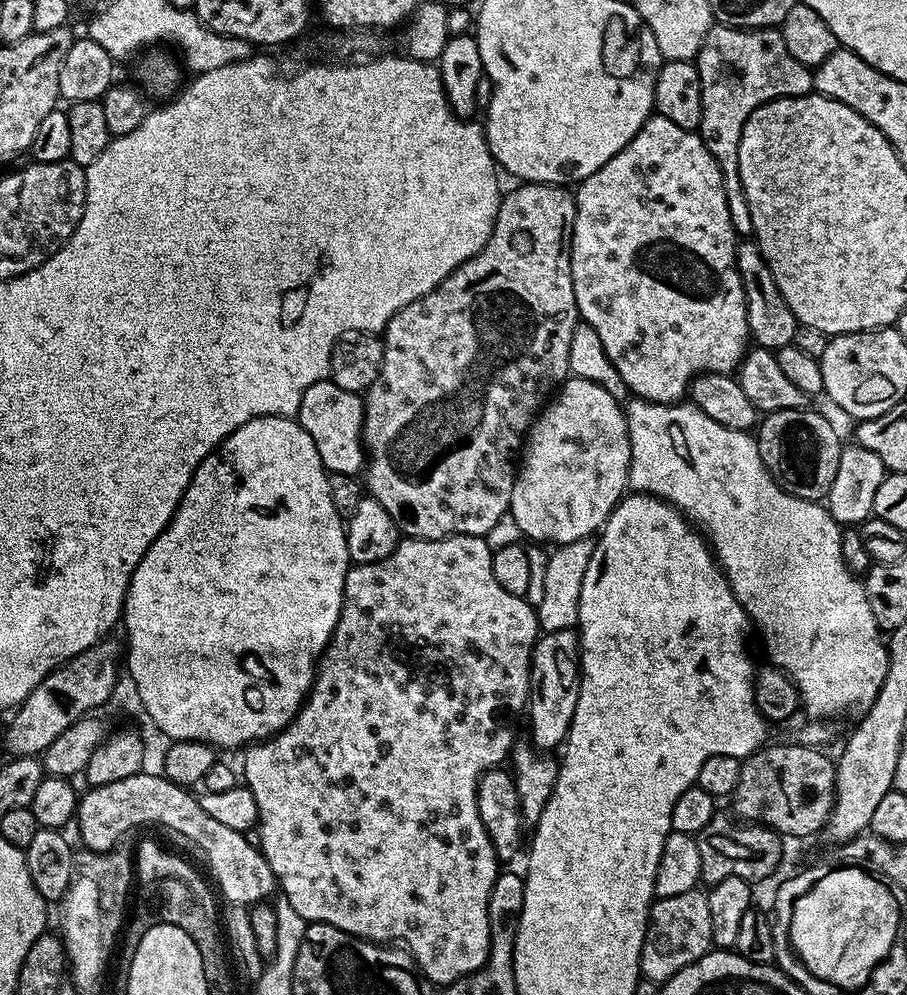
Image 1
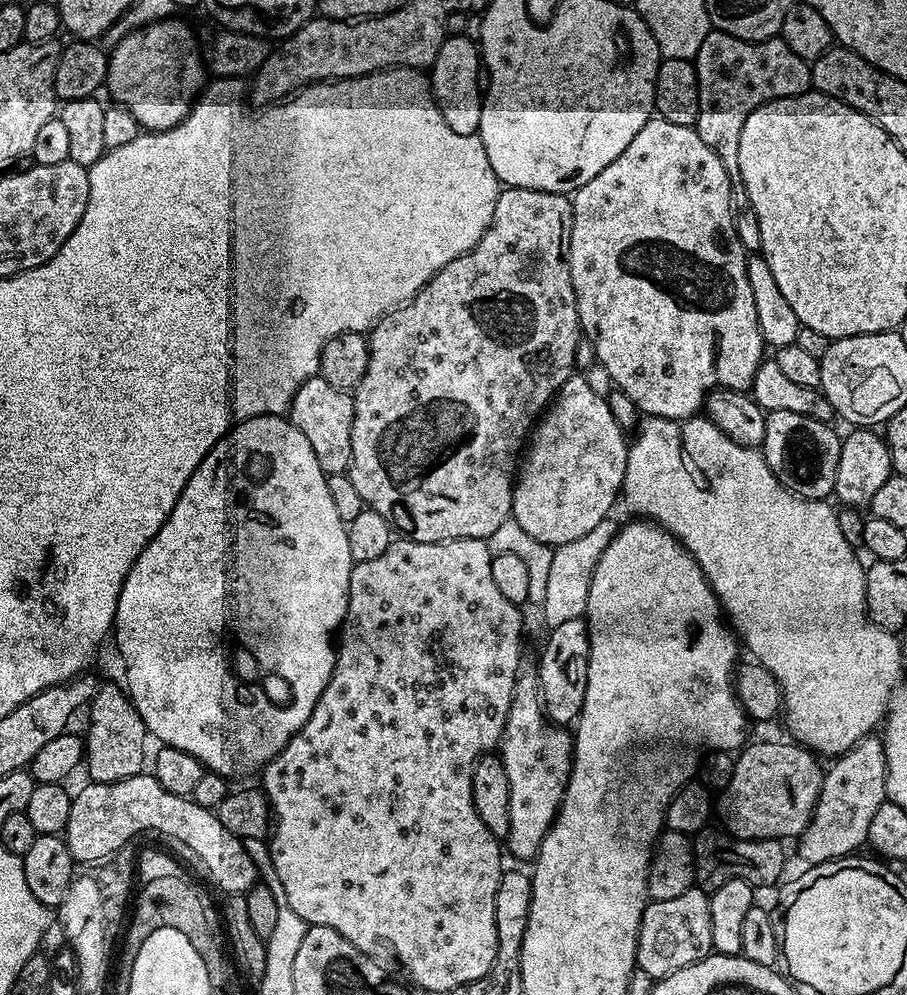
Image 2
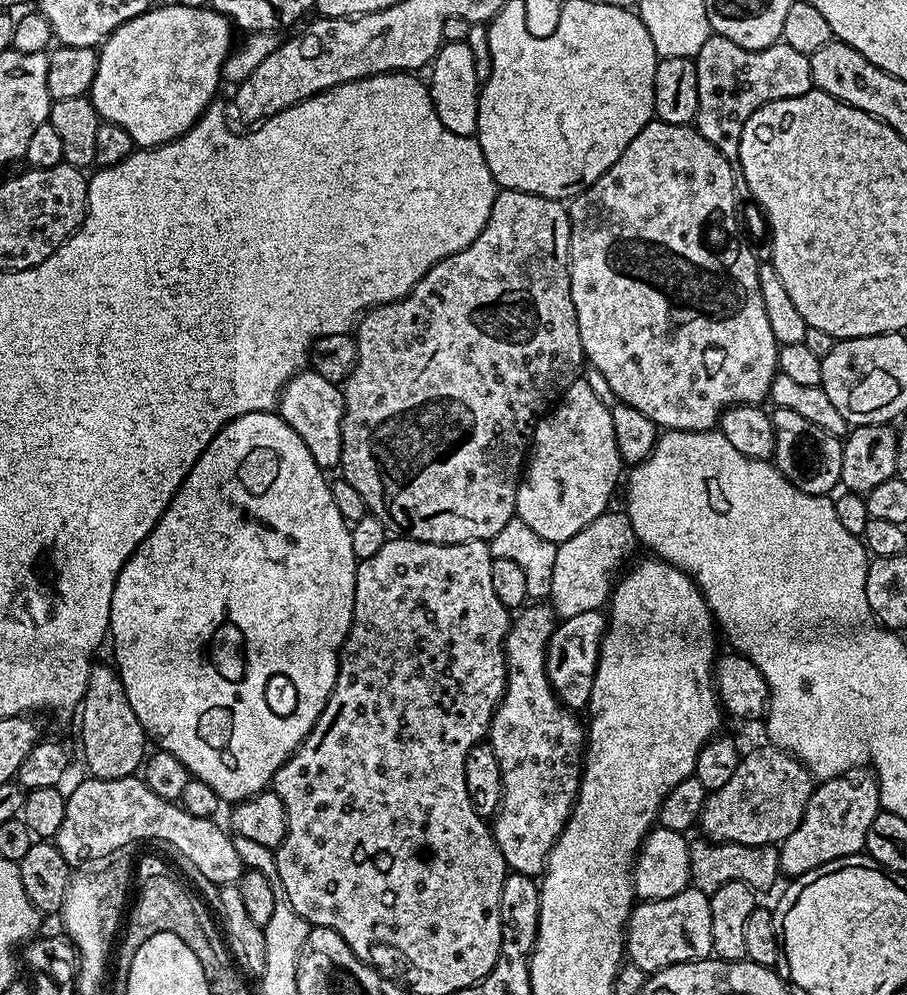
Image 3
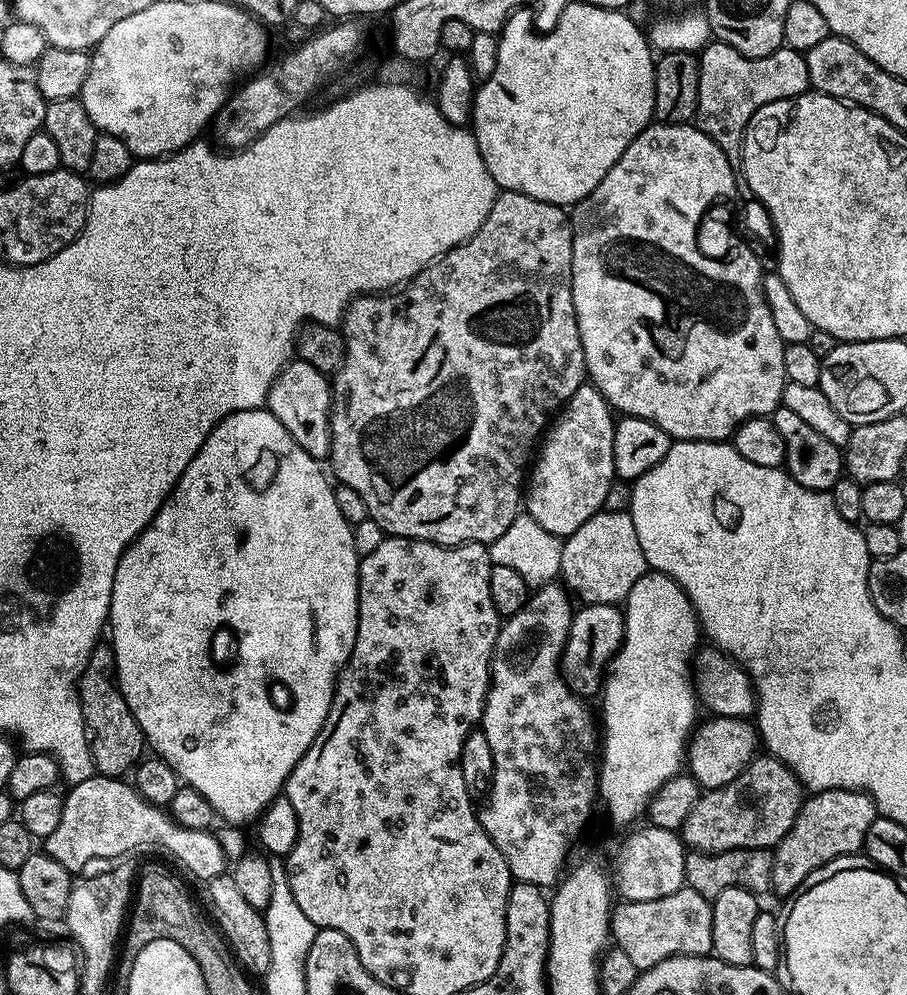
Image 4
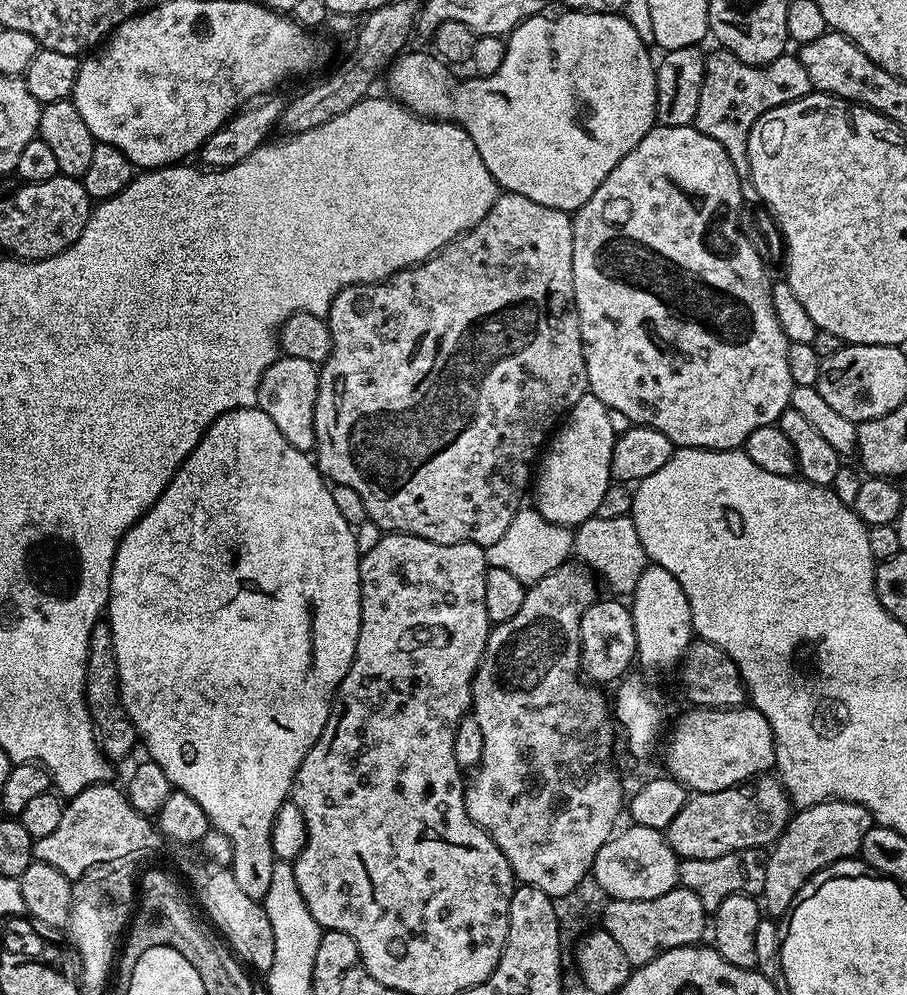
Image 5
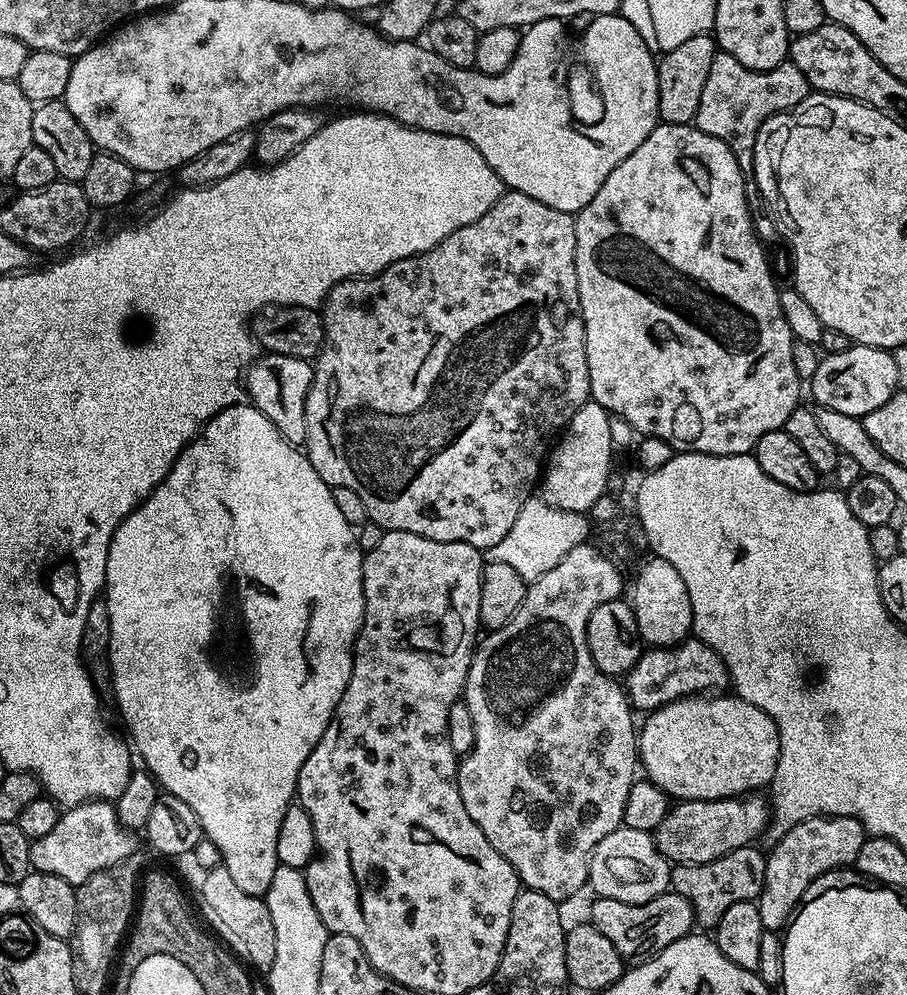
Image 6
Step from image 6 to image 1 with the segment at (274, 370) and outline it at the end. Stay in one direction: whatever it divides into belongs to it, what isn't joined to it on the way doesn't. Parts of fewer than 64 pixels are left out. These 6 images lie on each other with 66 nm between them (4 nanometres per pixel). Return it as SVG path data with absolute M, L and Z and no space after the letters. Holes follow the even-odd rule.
M330 378L314 382L302 394L302 406L298 413L298 423L314 438L318 458L329 473L341 472L347 476L359 477L366 468L364 451L364 396L359 392L342 390Z

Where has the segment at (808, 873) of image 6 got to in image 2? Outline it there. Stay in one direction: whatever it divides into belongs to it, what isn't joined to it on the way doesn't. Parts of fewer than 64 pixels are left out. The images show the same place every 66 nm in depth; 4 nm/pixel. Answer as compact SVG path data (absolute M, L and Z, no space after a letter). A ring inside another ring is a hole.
M869 734L861 738L861 740L852 747L849 752L845 752L843 756L837 756L831 761L832 769L829 767L824 774L824 781L822 782L822 790L818 794L818 802L812 811L810 822L806 826L806 830L795 841L796 852L805 861L805 865L811 866L813 864L821 864L827 860L840 860L844 856L850 856L861 851L868 843L868 831L870 830L870 821L873 820L878 806L882 806L886 799L886 778L888 777L888 767L886 766L886 754L884 753L884 741L879 735Z

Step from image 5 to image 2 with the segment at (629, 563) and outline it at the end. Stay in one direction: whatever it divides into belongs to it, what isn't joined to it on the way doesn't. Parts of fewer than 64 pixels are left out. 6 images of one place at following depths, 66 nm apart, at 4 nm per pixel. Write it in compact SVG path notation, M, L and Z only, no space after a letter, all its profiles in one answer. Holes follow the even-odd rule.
M609 516L598 522L589 533L582 534L581 538L559 544L553 549L549 577L542 589L542 612L549 629L562 626L565 622L579 620L587 613L590 579L593 577L594 567L620 529L614 520Z

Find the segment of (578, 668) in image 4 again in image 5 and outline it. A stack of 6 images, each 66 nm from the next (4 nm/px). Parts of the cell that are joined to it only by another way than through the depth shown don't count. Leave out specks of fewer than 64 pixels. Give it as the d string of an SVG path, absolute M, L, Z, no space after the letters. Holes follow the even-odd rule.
M597 598L586 614L582 614L580 623L580 671L585 681L596 686L615 685L629 675L631 668L628 667L634 664L636 657L632 609L623 599L610 599Z

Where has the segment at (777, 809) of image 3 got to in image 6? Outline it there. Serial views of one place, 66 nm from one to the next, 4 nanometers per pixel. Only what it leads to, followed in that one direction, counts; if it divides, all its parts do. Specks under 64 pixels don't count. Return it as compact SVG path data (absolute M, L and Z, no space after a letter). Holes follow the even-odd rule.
M760 794L731 796L721 800L681 800L668 809L666 818L658 822L654 839L658 850L669 864L701 864L714 862L730 850L746 848L757 843L770 823L770 804Z

